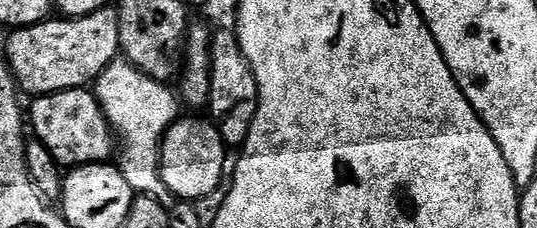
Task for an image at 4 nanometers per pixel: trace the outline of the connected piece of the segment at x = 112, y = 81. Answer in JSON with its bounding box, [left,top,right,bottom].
[93,59,181,209]

